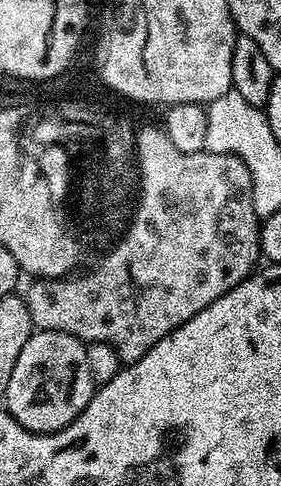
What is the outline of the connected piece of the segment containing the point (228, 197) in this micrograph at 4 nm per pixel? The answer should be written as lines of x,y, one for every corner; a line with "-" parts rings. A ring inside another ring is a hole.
146,126
142,131
140,129
137,131
136,158
142,161
146,198
142,198
142,214
138,214
138,222
134,222
134,230
130,230
130,238
126,238
126,242
117,242
111,246
101,261
90,268
95,268
95,270
87,269
82,272
87,272
87,274
79,273
77,276
67,278
40,278
31,281
29,283
31,286
27,288
26,294
24,293
24,301
30,313
31,323
38,330
64,332
82,339
87,344
107,342
108,345
116,348
116,352
126,364
143,358
156,343
164,340
164,336
168,336
176,328
180,328
188,320
192,320
192,316
196,316
204,308
208,308
216,300
220,300
220,296
224,296
232,288
245,282
251,274
255,273
256,267
259,265
257,262
260,262
258,249
260,219
252,204
252,176
248,172
244,160
231,154
211,154
207,149
200,152
180,152
180,148
176,148
176,144
172,144
172,140
168,140
165,129
158,127
157,130
154,126

